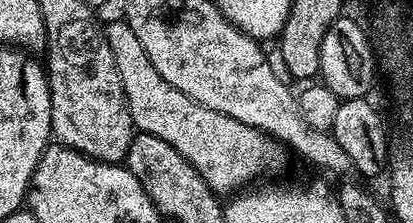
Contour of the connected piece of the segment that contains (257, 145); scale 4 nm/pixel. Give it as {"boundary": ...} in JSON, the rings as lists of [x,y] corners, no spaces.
{"boundary":[[[120,19],[112,26],[107,26],[106,36],[112,48],[114,63],[120,72],[133,126],[139,132],[158,135],[158,139],[166,139],[166,143],[170,143],[170,147],[174,147],[174,151],[178,151],[178,155],[182,155],[182,159],[186,159],[198,171],[198,175],[202,175],[202,179],[206,179],[206,183],[217,195],[235,194],[237,191],[251,186],[257,179],[267,178],[264,177],[267,173],[276,173],[283,167],[284,153],[286,154],[285,146],[271,134],[250,127],[246,123],[238,123],[238,119],[230,119],[230,115],[210,111],[210,107],[202,107],[202,103],[198,103],[194,99],[182,95],[182,91],[170,87],[170,83],[166,83],[166,79],[162,79],[162,75],[158,75],[158,71],[154,71],[154,63],[150,63],[146,51],[142,51],[142,43],[138,43],[138,35],[134,35],[127,20]]]}

